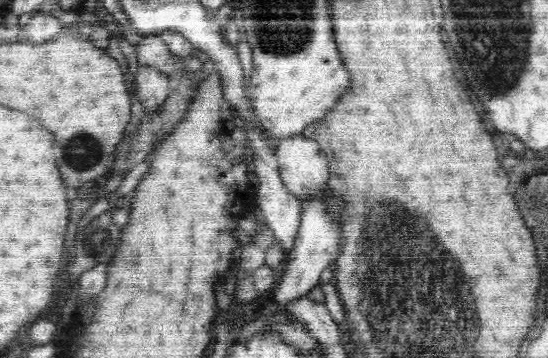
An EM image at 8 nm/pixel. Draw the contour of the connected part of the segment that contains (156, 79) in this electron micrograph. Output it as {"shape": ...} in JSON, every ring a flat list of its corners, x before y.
{"shape":[[150,66,137,67,136,91,148,114,159,112,169,96,169,77]]}

